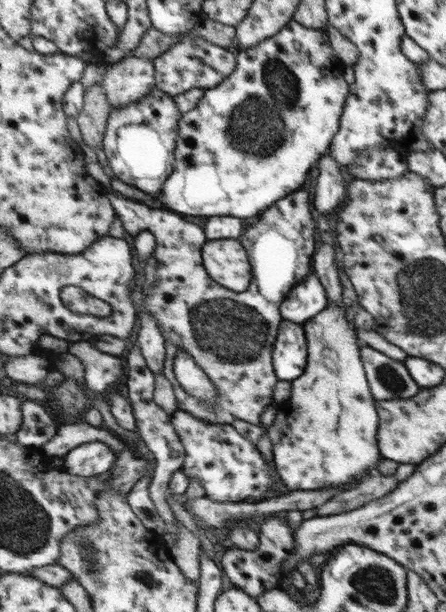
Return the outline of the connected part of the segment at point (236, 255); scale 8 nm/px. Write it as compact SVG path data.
M220 239L220 241L208 241L208 249L204 249L203 261L207 273L223 285L226 291L240 293L250 287L254 277L251 259L246 255L248 255L247 251L242 249L242 245L236 239Z

